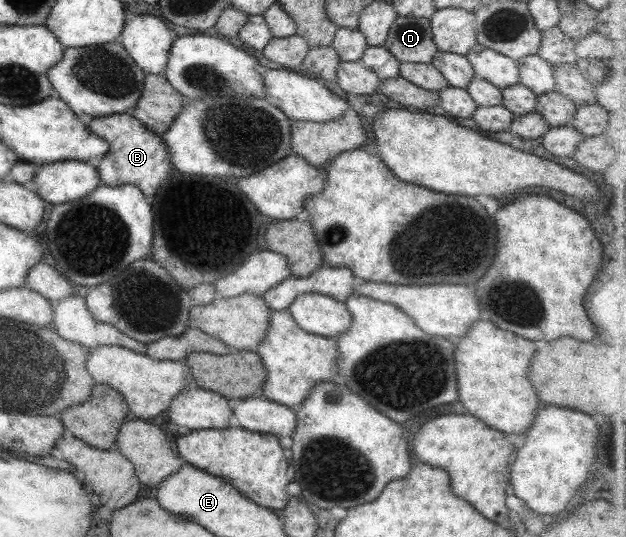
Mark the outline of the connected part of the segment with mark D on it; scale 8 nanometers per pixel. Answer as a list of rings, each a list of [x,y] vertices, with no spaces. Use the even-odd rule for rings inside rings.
[[[397,16],[388,30],[383,47],[400,64],[431,63],[432,56],[437,52],[429,20],[414,16]]]

